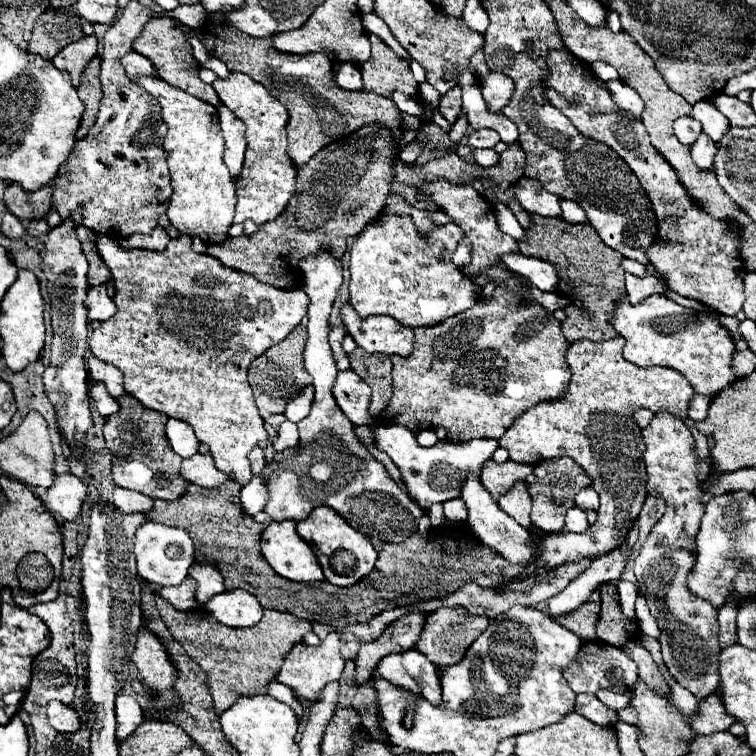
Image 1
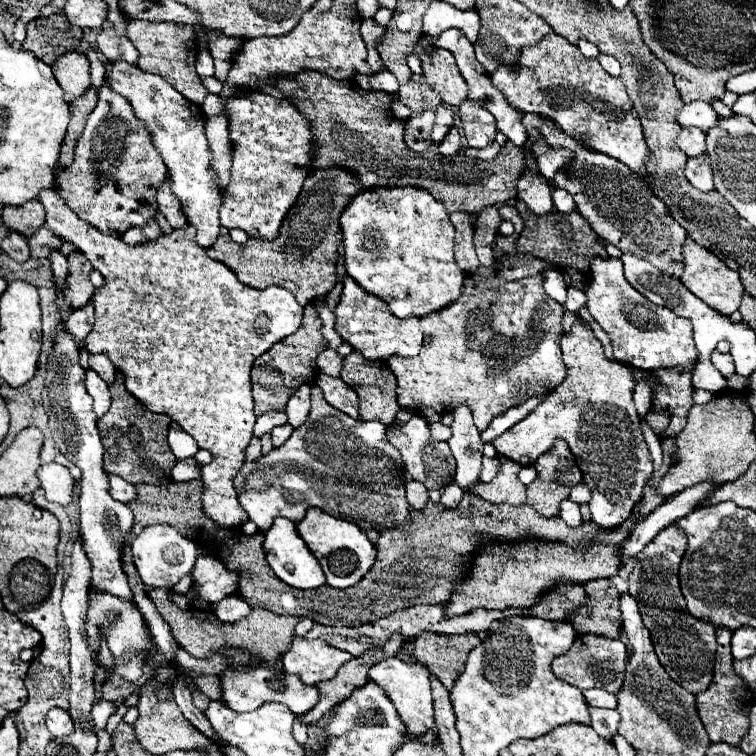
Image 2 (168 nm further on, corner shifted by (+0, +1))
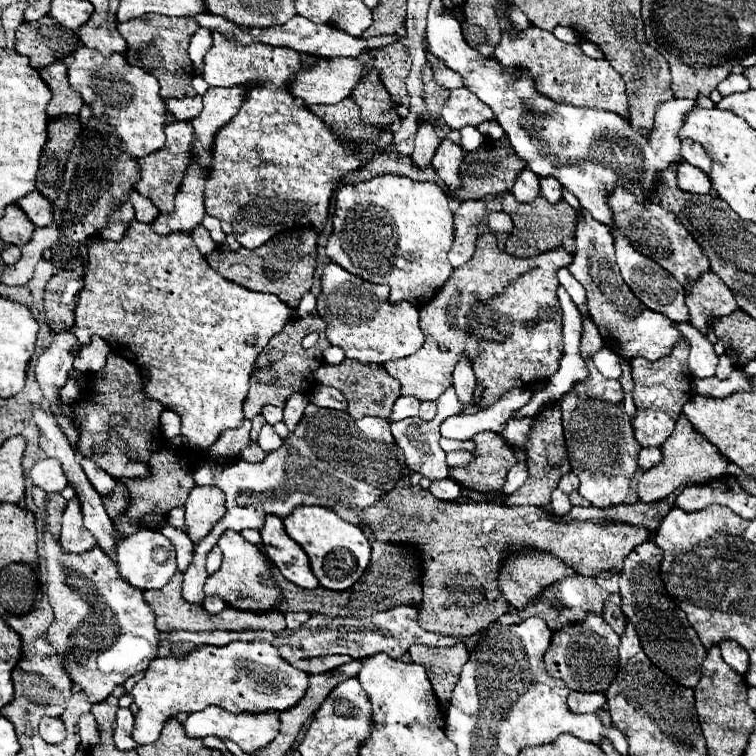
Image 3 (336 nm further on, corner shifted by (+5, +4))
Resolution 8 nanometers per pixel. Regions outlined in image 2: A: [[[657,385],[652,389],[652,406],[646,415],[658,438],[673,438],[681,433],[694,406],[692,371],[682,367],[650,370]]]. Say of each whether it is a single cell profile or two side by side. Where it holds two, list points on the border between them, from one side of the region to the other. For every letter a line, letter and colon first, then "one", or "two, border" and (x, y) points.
A: two, border (650, 411), (661, 410), (667, 415), (667, 425), (658, 434)

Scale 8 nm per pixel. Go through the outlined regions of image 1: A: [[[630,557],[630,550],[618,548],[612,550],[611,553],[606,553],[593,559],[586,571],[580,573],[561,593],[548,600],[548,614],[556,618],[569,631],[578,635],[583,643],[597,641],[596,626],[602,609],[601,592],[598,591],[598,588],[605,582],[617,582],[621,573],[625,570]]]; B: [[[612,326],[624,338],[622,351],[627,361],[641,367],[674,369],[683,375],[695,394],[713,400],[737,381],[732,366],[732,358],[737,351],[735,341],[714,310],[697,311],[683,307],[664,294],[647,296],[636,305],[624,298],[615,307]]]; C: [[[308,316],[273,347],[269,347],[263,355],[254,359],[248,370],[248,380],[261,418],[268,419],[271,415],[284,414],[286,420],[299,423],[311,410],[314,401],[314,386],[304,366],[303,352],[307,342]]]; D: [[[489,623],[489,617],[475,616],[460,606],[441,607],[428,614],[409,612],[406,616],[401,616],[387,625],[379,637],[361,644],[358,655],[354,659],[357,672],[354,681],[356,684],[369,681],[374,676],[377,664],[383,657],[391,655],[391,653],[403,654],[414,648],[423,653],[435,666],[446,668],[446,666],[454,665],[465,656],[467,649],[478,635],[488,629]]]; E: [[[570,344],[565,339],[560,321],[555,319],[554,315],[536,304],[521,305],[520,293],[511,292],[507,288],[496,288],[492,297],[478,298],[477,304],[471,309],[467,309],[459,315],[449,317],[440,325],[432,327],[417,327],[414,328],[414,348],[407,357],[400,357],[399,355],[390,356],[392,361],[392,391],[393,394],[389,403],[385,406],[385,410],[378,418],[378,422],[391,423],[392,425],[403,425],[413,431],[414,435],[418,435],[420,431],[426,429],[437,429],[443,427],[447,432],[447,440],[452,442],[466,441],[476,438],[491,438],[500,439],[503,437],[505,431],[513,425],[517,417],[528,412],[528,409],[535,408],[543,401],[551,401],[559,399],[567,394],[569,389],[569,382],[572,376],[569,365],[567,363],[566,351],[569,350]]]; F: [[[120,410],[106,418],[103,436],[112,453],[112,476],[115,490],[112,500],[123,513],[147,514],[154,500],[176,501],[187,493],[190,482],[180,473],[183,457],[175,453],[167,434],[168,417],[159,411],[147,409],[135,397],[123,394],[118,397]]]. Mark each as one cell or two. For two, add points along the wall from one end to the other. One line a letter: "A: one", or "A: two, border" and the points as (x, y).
A: two, border (597, 589), (572, 612), (556, 618)
B: one
C: two, border (311, 384), (307, 384), (286, 405), (284, 413)
D: two, border (426, 614), (421, 631), (416, 647)
E: one
F: two, border (116, 486), (143, 492), (153, 500)

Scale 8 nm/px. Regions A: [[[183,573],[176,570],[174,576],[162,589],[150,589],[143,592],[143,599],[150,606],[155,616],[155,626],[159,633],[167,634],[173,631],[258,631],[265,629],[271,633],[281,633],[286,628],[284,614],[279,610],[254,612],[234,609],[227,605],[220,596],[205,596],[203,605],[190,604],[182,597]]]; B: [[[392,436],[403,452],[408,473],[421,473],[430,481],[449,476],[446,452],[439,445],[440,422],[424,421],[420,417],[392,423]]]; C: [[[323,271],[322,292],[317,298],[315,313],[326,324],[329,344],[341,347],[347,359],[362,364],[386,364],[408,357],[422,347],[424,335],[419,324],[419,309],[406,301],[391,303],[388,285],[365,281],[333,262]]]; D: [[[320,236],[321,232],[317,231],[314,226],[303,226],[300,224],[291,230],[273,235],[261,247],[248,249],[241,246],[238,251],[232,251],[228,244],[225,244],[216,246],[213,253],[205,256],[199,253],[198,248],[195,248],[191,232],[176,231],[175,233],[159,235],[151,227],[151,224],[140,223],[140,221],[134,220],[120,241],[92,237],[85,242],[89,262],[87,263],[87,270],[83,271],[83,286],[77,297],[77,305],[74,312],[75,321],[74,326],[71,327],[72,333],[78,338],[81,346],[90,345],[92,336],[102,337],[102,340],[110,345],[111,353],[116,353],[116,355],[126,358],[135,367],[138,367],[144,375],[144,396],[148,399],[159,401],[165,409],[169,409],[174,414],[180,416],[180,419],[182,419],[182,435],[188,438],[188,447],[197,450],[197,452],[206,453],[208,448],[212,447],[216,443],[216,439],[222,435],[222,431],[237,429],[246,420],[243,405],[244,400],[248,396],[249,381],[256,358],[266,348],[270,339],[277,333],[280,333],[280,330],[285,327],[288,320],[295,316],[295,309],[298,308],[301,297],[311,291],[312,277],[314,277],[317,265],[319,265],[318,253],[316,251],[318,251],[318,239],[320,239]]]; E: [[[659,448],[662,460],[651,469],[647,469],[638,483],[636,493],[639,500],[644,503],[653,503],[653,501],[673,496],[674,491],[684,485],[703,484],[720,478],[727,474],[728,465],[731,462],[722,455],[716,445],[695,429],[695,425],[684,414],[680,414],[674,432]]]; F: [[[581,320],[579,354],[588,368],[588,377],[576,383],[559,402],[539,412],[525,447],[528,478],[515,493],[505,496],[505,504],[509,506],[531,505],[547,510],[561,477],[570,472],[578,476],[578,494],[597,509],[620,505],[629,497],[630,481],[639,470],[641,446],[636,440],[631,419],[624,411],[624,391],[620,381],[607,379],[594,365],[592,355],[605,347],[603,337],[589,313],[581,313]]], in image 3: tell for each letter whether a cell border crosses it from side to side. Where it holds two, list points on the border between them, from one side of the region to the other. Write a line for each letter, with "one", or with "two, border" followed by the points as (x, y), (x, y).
A: two, border (203, 605), (212, 613), (219, 612), (226, 606), (228, 607)
B: one
C: one
D: two, border (205, 256), (205, 260), (228, 280), (241, 284), (250, 290), (276, 294), (294, 310)
E: one
F: two, border (559, 402), (558, 408), (560, 411), (562, 434), (571, 471)

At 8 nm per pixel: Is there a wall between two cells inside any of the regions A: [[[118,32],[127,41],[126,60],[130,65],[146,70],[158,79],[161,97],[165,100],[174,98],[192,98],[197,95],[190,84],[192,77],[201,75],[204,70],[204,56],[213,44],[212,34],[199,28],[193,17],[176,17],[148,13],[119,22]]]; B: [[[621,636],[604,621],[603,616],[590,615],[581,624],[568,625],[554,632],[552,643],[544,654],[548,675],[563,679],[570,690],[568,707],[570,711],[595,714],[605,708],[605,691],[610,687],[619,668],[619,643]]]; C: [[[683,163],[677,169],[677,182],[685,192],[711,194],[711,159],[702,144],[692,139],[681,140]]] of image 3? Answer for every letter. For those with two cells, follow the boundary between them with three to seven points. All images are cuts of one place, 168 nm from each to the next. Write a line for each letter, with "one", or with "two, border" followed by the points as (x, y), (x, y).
A: two, border (199, 28), (192, 34), (187, 46), (188, 58), (195, 73)
B: two, border (570, 691), (583, 690), (604, 693)
C: two, border (683, 161), (686, 160), (708, 174)

